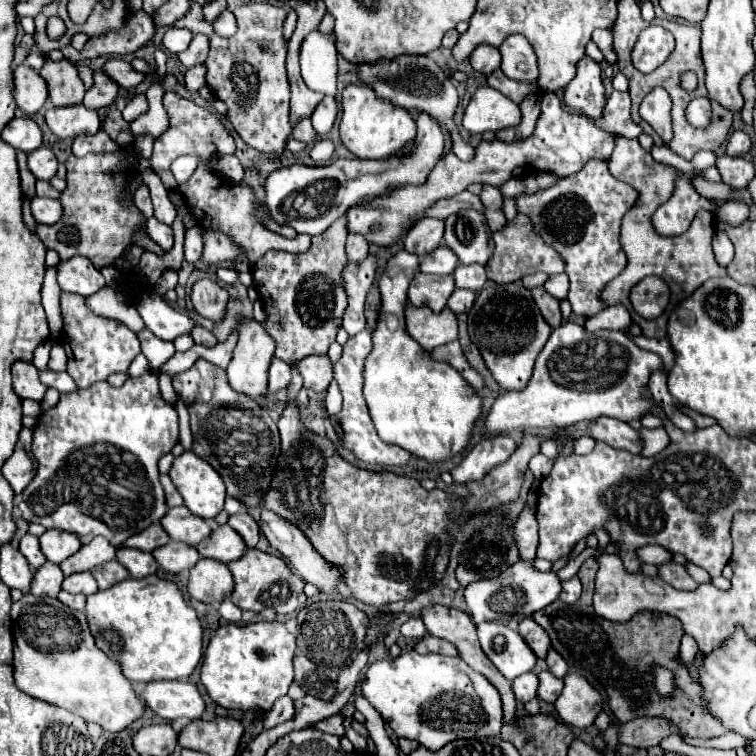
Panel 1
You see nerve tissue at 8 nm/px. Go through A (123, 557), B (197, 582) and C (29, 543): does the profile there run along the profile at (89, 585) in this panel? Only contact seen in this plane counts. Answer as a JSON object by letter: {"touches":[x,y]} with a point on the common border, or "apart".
{"A":"apart","B":"apart","C":"apart"}

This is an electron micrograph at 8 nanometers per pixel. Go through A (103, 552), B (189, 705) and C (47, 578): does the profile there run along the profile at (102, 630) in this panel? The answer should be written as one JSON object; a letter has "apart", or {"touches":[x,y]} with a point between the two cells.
{"A":"apart","B":{"touches":[174,679]},"C":"apart"}

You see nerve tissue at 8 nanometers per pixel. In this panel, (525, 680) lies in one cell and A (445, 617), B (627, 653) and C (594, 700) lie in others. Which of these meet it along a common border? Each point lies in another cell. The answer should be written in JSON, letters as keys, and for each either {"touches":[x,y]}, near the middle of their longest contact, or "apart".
{"A":{"touches":[514,694]},"B":"apart","C":"apart"}

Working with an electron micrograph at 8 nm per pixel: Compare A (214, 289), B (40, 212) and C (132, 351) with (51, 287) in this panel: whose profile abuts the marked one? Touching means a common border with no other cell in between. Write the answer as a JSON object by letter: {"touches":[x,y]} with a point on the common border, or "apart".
{"A":"apart","B":"apart","C":{"touches":[60,313]}}

